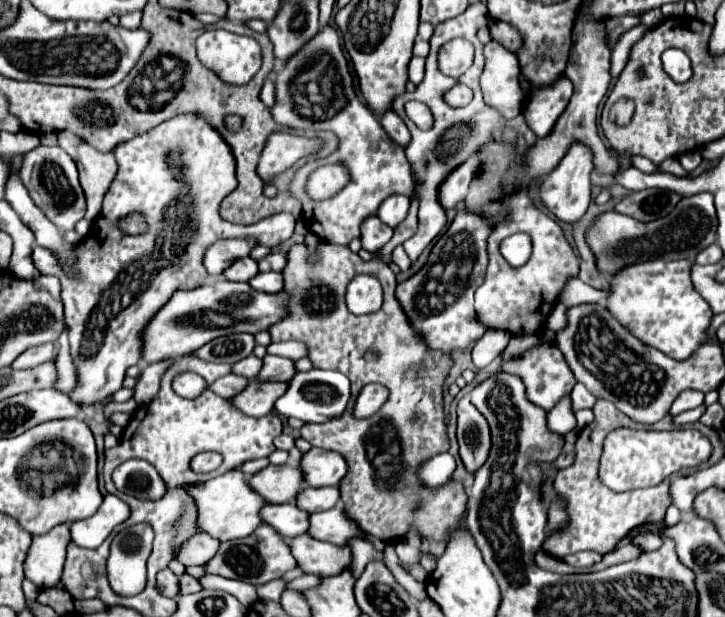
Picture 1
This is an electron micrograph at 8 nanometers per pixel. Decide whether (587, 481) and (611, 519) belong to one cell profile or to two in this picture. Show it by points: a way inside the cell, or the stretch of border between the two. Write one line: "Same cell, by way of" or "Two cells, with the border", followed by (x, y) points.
Same cell, by way of (589, 508)

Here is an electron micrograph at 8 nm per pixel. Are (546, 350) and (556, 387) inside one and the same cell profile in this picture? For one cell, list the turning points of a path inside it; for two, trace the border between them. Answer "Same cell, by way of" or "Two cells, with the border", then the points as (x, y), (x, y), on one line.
Same cell, by way of (553, 366), (564, 375)

